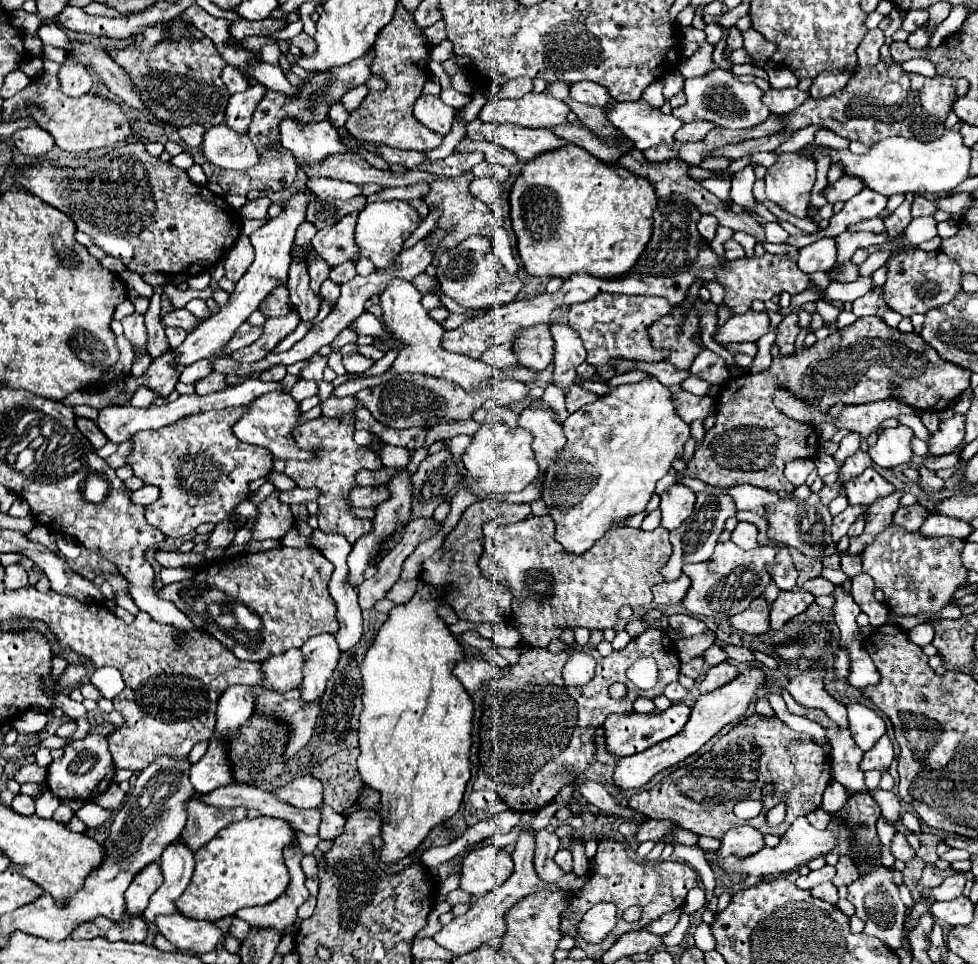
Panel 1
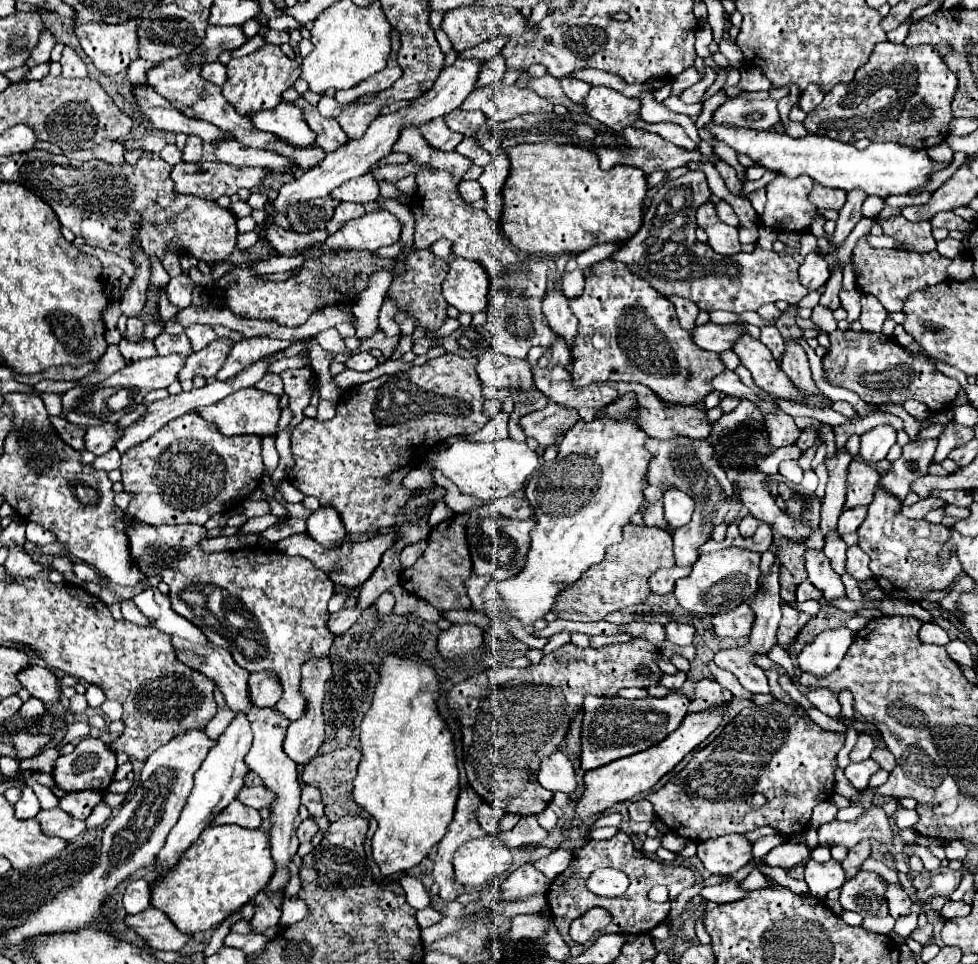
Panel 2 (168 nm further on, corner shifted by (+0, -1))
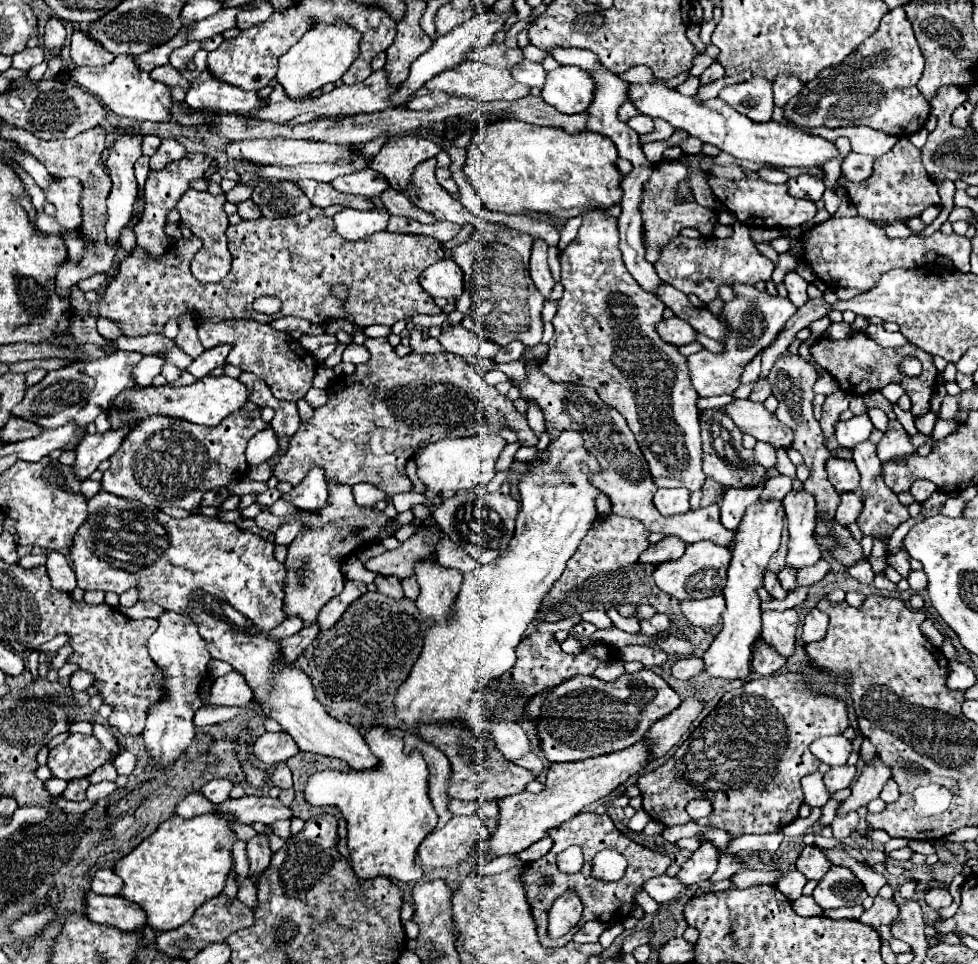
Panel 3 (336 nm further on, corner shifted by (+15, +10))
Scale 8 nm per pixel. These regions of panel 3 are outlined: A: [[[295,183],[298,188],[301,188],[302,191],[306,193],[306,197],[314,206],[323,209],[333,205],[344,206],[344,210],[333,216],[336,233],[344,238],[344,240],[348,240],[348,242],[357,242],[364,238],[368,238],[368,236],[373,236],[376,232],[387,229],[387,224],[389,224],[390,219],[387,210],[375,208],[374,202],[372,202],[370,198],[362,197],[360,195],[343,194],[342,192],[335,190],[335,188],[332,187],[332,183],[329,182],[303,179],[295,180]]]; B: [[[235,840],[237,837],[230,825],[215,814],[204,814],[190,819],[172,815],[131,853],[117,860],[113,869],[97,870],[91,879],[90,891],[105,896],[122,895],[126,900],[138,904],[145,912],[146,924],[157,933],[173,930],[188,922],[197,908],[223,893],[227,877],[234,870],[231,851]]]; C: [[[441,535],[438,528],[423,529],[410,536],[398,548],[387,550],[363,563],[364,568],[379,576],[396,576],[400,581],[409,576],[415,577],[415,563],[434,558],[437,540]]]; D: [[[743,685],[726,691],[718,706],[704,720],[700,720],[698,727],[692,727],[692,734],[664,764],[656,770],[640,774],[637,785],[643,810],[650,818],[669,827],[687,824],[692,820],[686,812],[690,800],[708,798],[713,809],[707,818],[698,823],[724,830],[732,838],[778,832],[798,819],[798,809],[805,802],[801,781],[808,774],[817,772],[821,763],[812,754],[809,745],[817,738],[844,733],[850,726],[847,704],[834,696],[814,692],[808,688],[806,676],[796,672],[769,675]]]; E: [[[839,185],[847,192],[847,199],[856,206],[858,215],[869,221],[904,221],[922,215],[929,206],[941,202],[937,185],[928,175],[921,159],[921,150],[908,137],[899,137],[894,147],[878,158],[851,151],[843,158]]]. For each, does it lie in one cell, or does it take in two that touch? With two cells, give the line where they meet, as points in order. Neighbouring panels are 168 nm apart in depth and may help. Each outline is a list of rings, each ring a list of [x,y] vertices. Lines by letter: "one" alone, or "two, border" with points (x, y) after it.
A: two, border (344, 207), (349, 206), (363, 210), (375, 208)
B: two, border (113, 869), (121, 879), (120, 894)
C: one
D: one
E: two, border (876, 158), (871, 173), (859, 182), (853, 182), (841, 175)

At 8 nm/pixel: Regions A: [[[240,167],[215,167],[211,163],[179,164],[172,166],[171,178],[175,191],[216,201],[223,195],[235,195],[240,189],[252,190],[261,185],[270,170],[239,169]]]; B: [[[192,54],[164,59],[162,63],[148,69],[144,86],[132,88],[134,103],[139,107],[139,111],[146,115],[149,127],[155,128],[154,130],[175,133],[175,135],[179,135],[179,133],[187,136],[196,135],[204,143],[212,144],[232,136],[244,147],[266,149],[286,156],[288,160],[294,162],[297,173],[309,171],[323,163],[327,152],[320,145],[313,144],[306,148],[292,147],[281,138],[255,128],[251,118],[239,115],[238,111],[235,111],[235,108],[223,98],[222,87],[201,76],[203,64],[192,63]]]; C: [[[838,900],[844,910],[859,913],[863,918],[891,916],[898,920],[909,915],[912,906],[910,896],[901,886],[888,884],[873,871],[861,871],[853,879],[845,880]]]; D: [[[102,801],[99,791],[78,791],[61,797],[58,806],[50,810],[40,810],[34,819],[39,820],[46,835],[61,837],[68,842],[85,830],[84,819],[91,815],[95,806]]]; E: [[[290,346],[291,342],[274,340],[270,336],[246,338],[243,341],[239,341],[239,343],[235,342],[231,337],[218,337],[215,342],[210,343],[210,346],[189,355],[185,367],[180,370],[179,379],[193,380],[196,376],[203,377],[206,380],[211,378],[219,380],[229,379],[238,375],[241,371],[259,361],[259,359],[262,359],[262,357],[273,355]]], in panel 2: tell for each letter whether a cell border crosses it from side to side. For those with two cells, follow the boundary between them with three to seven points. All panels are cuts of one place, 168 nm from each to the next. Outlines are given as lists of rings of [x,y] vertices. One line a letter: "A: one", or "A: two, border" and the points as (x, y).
A: one
B: two, border (146, 84), (152, 86), (186, 116), (206, 120), (230, 135)
C: two, border (888, 884), (884, 895), (890, 915)
D: two, border (57, 806), (75, 818), (83, 820)
E: two, border (235, 342), (230, 348), (223, 365), (216, 373), (216, 377)

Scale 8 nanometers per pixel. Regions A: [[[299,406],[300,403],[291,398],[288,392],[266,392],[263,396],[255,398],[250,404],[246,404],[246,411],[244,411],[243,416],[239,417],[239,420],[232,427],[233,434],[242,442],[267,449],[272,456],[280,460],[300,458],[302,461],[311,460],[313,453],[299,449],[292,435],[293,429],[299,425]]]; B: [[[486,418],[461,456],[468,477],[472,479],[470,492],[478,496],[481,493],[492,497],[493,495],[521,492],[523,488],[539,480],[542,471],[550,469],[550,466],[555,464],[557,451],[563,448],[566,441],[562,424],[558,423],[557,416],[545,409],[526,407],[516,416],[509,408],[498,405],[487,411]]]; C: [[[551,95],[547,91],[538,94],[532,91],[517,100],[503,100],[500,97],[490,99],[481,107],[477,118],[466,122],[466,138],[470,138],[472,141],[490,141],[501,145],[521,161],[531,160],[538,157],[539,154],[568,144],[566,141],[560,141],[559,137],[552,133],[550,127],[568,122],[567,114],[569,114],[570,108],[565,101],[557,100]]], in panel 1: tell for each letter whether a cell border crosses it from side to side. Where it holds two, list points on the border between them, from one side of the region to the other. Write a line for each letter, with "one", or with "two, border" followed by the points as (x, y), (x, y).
A: one
B: two, border (517, 416), (515, 421), (522, 428), (526, 429), (533, 438), (531, 449), (541, 471)
C: two, border (477, 117), (484, 121), (508, 121), (527, 127), (549, 128)

